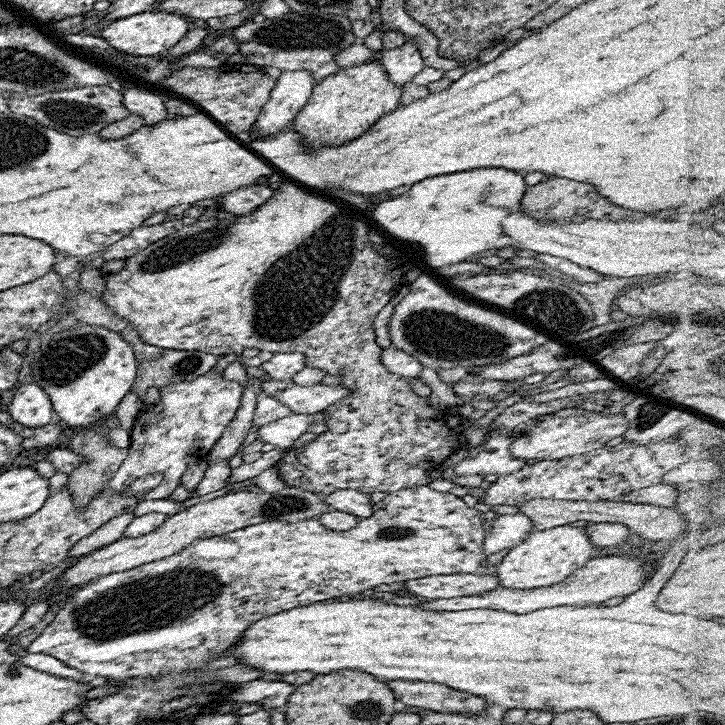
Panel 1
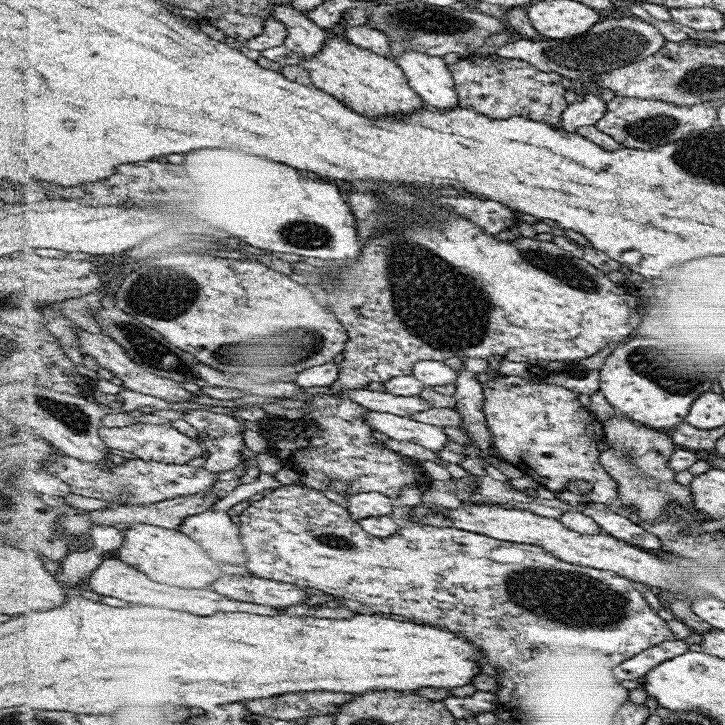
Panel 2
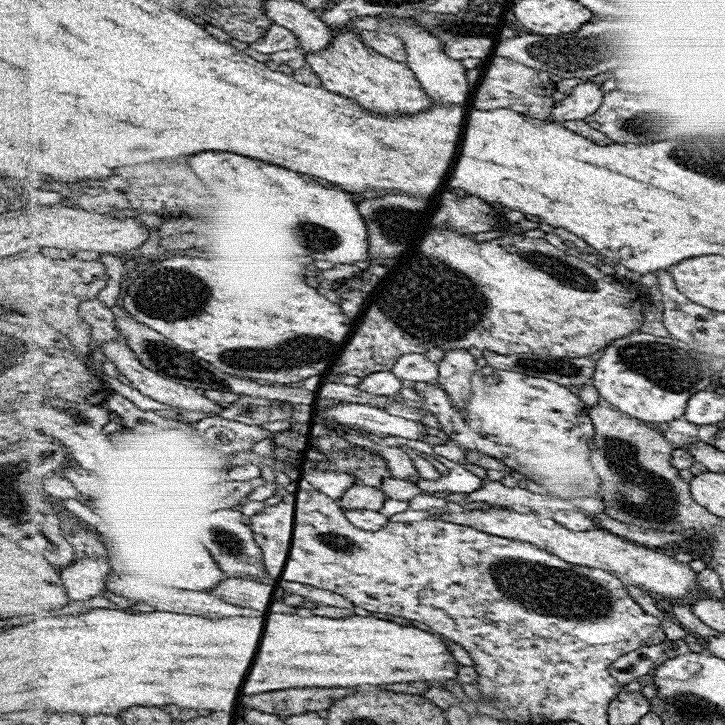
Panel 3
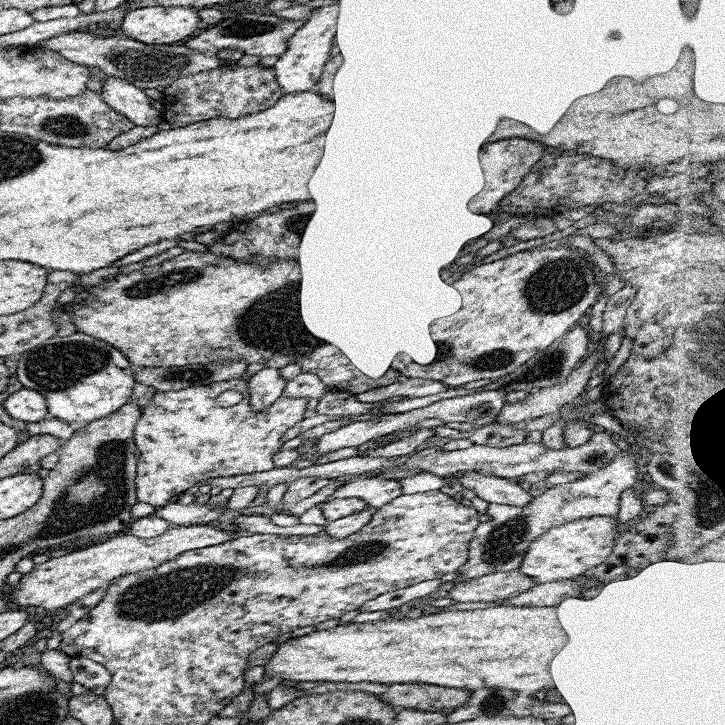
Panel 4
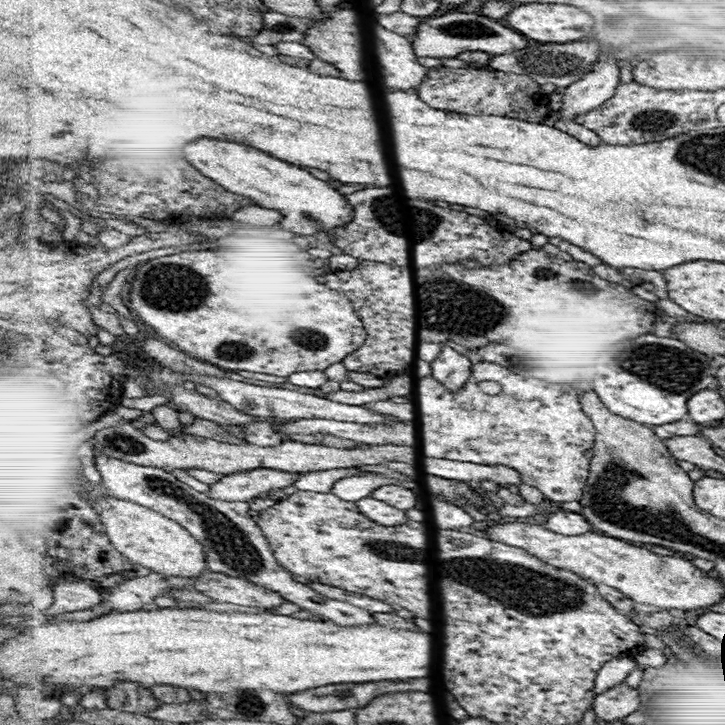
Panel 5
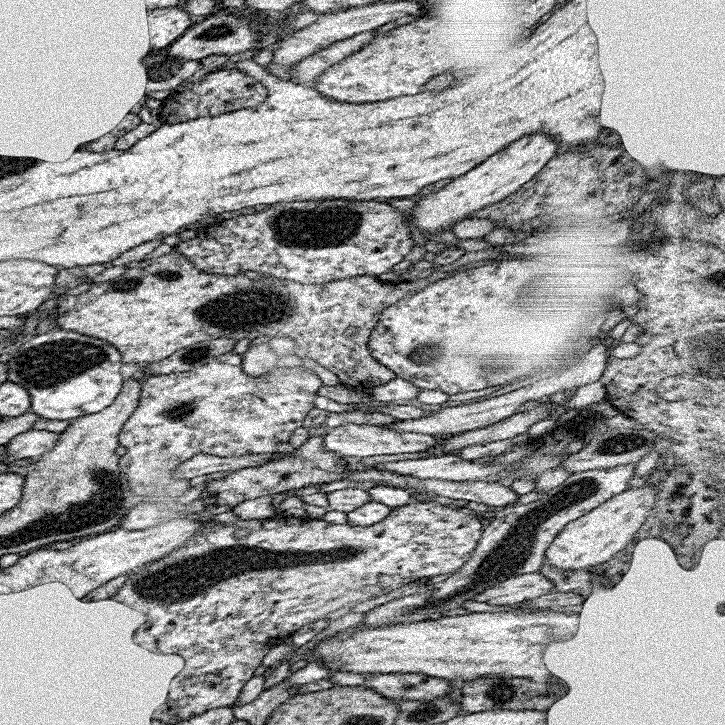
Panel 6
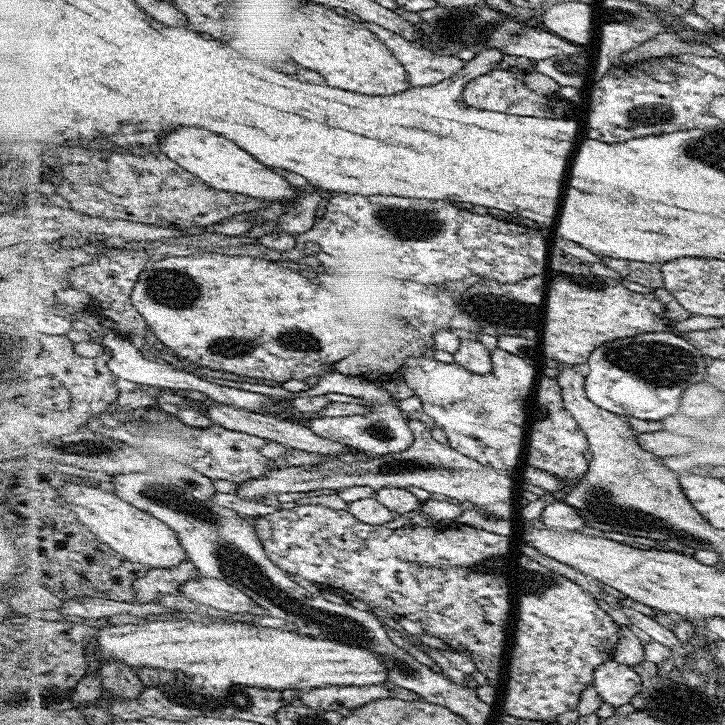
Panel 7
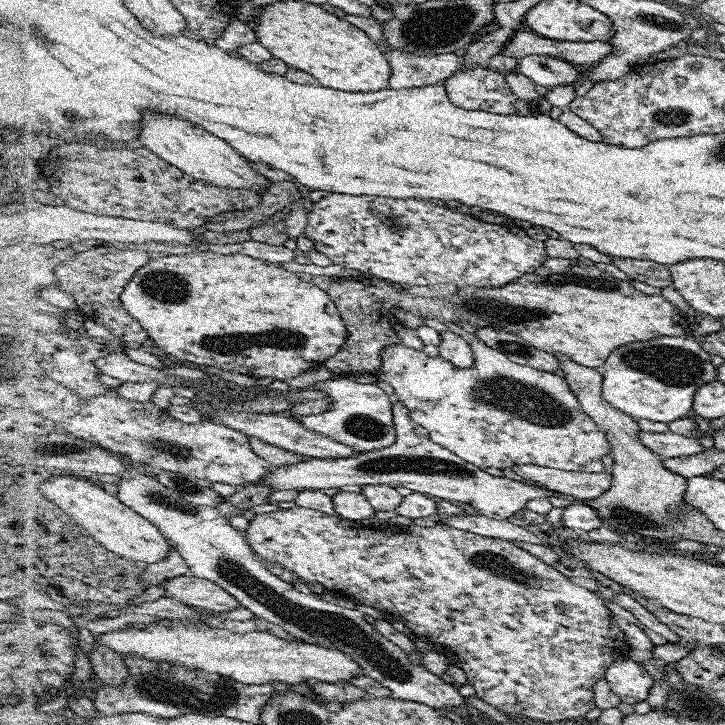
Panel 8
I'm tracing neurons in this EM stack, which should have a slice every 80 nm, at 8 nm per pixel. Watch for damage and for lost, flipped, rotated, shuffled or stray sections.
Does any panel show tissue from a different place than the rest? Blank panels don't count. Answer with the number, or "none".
none

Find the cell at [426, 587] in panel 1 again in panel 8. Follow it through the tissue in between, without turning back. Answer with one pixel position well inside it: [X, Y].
[204, 594]

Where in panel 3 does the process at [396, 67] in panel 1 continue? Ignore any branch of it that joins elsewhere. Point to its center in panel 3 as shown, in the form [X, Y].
[313, 35]

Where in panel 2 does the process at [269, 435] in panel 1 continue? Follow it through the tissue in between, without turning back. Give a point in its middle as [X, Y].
[434, 438]

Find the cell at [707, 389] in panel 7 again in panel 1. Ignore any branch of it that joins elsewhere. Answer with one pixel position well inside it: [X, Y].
[28, 408]

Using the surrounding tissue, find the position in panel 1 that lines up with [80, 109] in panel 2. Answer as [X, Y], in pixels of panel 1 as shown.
[633, 124]

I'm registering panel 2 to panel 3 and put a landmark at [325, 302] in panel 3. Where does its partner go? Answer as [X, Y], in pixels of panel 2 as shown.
[309, 296]

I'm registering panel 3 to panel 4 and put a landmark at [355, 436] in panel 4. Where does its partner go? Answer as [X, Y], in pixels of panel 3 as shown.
[355, 421]

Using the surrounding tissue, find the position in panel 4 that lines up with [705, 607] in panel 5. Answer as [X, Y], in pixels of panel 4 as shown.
[11, 609]

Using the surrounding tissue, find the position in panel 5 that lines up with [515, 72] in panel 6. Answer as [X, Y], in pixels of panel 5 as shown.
[234, 69]

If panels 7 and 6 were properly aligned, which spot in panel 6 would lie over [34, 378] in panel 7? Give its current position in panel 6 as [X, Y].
[684, 376]

